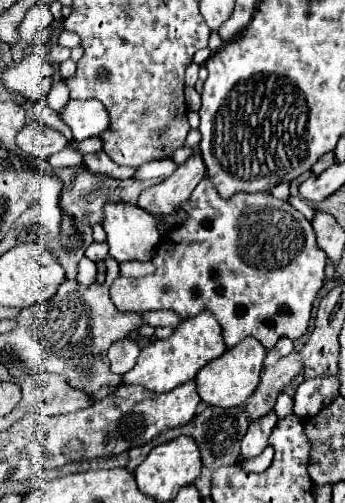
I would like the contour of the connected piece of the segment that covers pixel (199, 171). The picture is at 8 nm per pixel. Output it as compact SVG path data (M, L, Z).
M196 153L184 165L180 165L168 179L162 183L142 191L138 205L156 217L156 229L160 235L168 231L164 217L176 213L182 203L186 203L194 191L194 187L206 177L206 167L202 157Z

